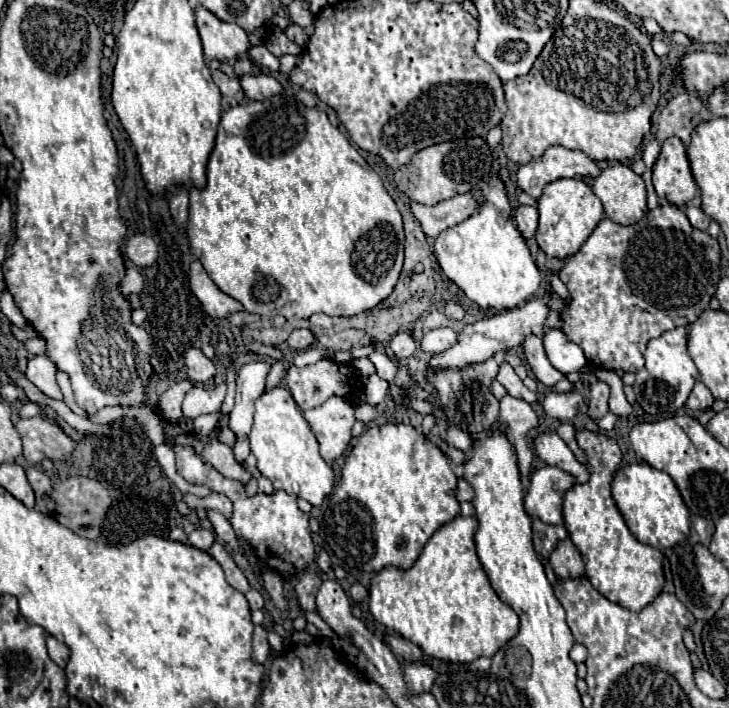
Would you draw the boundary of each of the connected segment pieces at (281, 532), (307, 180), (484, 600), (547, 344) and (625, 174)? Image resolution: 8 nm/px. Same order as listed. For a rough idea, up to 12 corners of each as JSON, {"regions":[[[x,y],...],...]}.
{"regions":[[[190,449],[178,473],[232,499],[236,535],[286,577],[314,559],[308,515],[284,491],[246,497]],[[292,95],[230,107],[188,241],[248,313],[354,317],[382,179]],[[476,517],[368,589],[374,619],[440,661],[518,633],[476,555]],[[544,335],[550,363],[564,375],[588,365],[584,351],[564,335]],[[622,163],[592,189],[606,217],[634,225],[648,211],[644,179]]]}

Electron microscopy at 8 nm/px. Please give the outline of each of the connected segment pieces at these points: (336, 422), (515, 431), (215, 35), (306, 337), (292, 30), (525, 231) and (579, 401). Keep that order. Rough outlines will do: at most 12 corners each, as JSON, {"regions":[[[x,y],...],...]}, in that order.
{"regions":[[[340,397],[304,411],[326,463],[340,459],[352,439],[354,417],[376,419],[368,403]],[[500,399],[500,419],[516,447],[521,478],[531,474],[532,452],[527,432],[538,427],[532,407],[520,399]],[[194,9],[204,57],[230,61],[250,49],[246,31]],[[296,329],[286,339],[296,351],[308,349],[314,341],[308,329]],[[296,23],[284,29],[290,41],[304,47],[308,43],[308,33]],[[518,205],[514,219],[524,239],[538,227],[536,205]],[[576,391],[548,393],[544,411],[560,421],[572,419],[584,405]]]}

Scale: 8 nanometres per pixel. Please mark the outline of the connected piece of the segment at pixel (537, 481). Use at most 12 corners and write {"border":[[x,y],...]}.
{"border":[[556,465],[530,477],[528,515],[562,523],[562,497],[576,477]]}

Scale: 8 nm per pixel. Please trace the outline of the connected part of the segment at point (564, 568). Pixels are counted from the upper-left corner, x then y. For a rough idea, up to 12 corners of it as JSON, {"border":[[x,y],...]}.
{"border":[[570,537],[550,555],[560,579],[584,575],[582,555]]}

